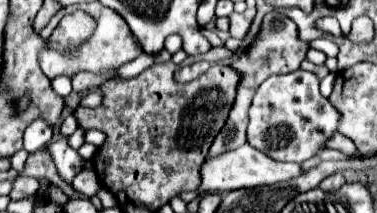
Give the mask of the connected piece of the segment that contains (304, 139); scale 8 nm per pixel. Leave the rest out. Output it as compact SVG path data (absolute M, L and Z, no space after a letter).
M295 70L283 76L269 76L257 90L249 108L247 142L281 162L305 162L337 130L339 112L319 94L319 78L313 72Z

